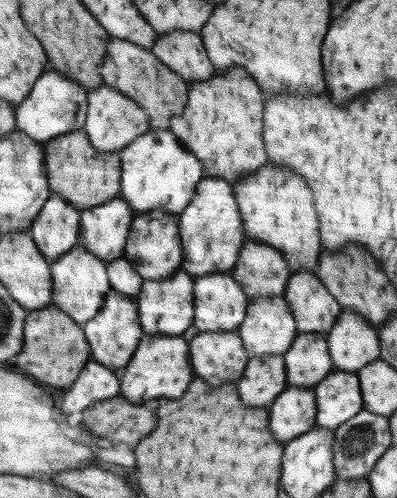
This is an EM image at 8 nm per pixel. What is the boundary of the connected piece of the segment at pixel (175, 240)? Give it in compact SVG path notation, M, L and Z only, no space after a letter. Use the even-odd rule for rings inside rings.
M153 209L142 216L135 215L133 234L129 234L124 246L123 258L138 272L144 280L164 281L174 277L183 264L183 242L180 237L180 215L165 209Z

